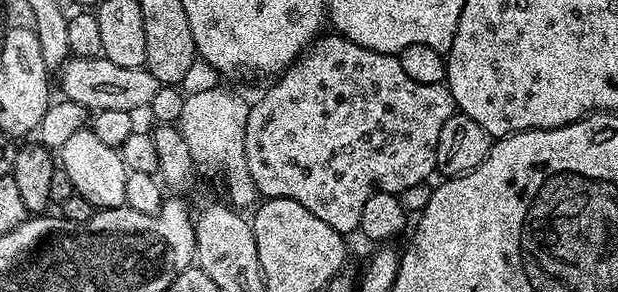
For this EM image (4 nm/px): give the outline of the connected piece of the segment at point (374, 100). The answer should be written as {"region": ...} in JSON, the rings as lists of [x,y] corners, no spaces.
{"region":[[[339,33],[331,34],[317,38],[273,82],[277,83],[249,106],[244,148],[252,184],[264,199],[286,197],[298,201],[318,221],[326,221],[330,229],[349,233],[359,228],[362,205],[374,192],[400,195],[434,175],[438,133],[442,133],[442,125],[454,114],[454,104],[444,83],[422,85],[406,77],[396,55],[378,53]]]}

